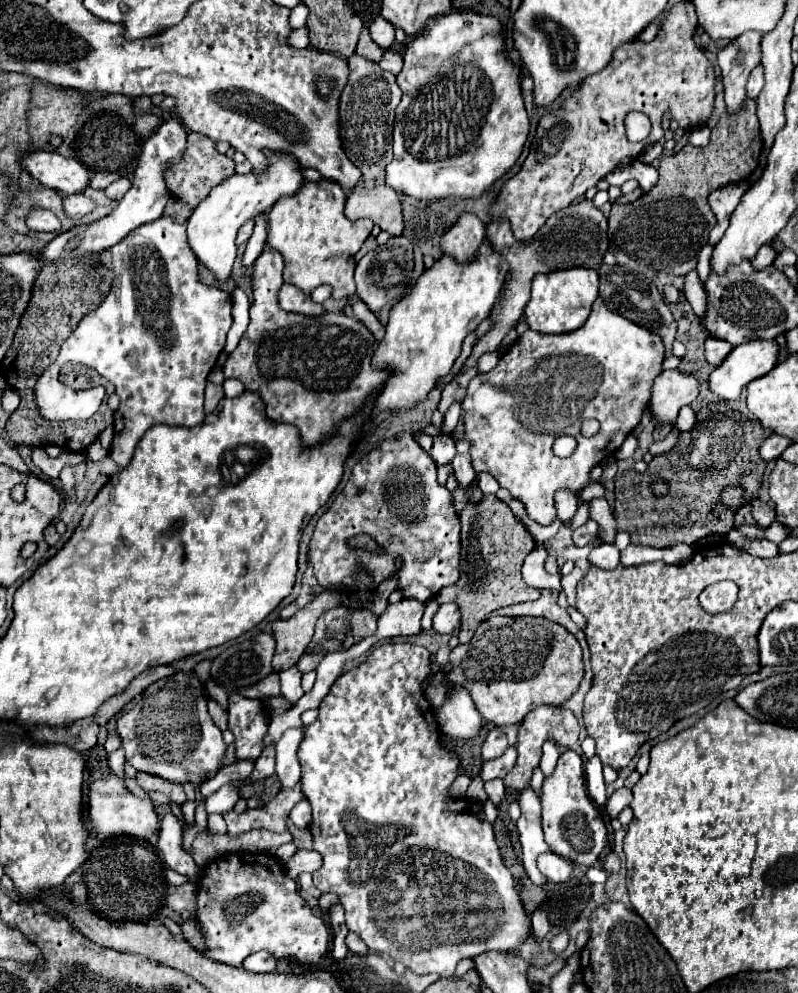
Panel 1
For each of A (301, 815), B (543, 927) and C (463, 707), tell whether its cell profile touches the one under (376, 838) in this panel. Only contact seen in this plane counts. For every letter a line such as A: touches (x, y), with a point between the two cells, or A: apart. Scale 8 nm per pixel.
A: touches (311, 810)
B: touches (531, 925)
C: touches (436, 721)

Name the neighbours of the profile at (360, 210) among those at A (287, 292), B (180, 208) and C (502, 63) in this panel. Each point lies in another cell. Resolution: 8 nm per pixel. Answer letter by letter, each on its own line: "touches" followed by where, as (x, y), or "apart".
A: apart
B: apart
C: touches (399, 101)

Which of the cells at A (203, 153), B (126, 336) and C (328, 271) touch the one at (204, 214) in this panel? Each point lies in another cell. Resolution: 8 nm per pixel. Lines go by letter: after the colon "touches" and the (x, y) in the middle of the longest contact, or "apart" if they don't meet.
A: touches (212, 188)
B: touches (189, 243)
C: touches (284, 195)

